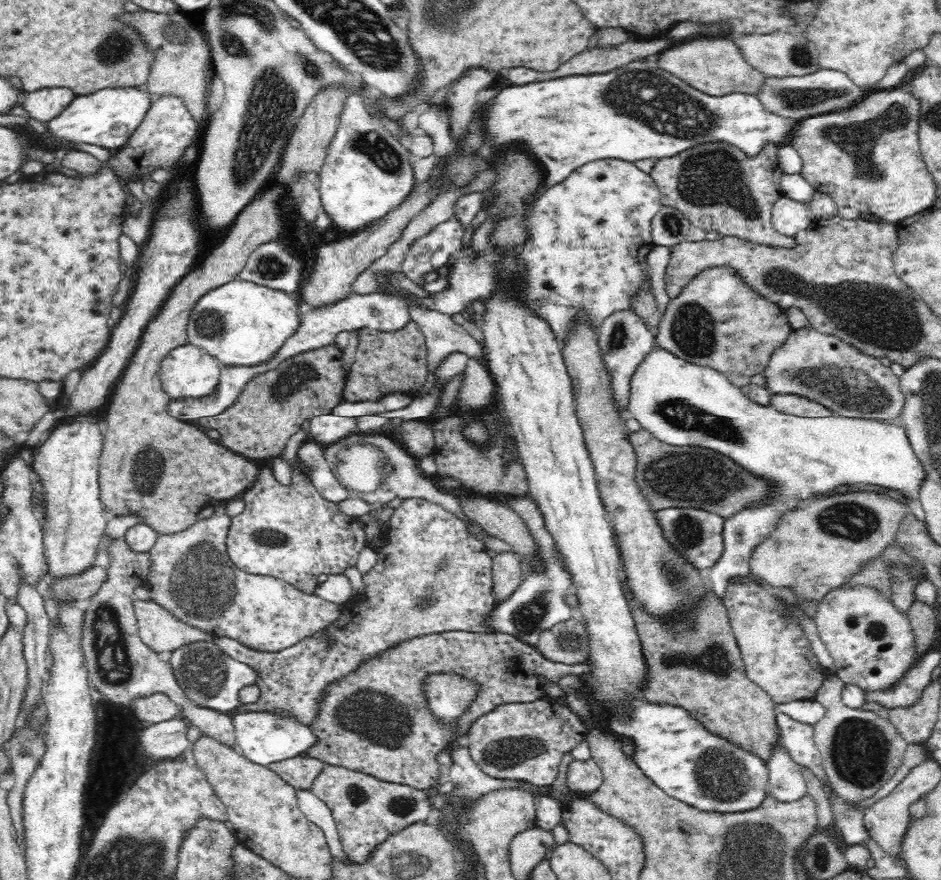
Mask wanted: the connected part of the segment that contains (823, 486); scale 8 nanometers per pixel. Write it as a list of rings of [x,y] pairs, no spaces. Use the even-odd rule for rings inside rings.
[[[656,345],[632,375],[627,416],[637,420],[644,431],[672,446],[697,446],[719,452],[732,459],[752,475],[766,479],[769,484],[767,498],[758,506],[748,506],[726,518],[723,528],[724,552],[718,562],[710,567],[710,587],[724,598],[728,578],[749,574],[748,560],[758,543],[774,530],[786,511],[801,508],[808,501],[829,496],[844,486],[874,486],[901,492],[907,500],[909,514],[925,522],[925,512],[920,503],[920,488],[925,477],[920,460],[912,450],[906,429],[897,421],[882,422],[875,419],[854,419],[842,416],[800,417],[779,412],[771,404],[762,405],[748,399],[740,387],[732,385],[724,374],[681,360],[666,349]]]

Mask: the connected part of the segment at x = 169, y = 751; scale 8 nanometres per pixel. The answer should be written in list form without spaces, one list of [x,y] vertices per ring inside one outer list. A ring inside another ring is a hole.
[[[184,717],[144,725],[144,730],[138,734],[139,743],[144,747],[145,755],[155,764],[163,760],[176,760],[190,746],[186,735],[190,725]]]

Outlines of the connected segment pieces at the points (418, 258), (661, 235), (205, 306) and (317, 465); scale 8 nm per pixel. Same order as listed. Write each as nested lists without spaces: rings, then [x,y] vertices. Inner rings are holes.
[[[454,216],[434,226],[428,234],[410,241],[401,271],[421,287],[426,283],[426,274],[447,267],[452,254],[462,248],[464,230]]]
[[[663,206],[651,218],[652,244],[672,247],[688,238],[691,224],[678,210],[671,206]]]
[[[236,278],[197,300],[187,322],[189,343],[203,348],[226,367],[254,368],[266,364],[300,326],[299,302],[298,292],[282,292]]]
[[[305,441],[297,450],[297,462],[309,470],[311,484],[329,502],[338,504],[353,494],[341,486],[326,460],[322,446],[314,441]]]

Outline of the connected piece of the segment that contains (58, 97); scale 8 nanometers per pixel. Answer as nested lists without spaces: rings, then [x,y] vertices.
[[[41,88],[34,92],[26,92],[22,105],[32,118],[40,122],[48,122],[70,106],[74,98],[76,93],[70,88]]]

